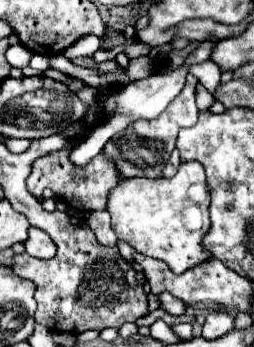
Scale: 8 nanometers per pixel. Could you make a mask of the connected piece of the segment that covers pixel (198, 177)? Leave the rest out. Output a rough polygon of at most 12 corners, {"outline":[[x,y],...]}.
{"outline":[[204,167],[112,189],[118,239],[176,275],[210,257]]}

